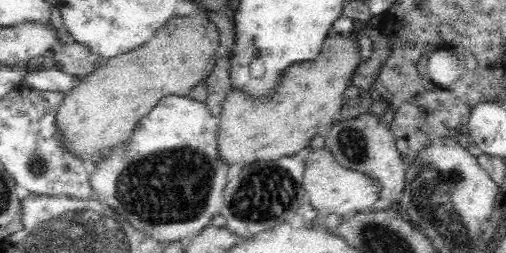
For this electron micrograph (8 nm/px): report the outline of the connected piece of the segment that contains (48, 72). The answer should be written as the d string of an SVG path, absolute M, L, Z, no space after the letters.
M47 63L44 68L27 73L22 82L18 84L29 86L34 90L44 90L48 92L62 91L64 94L72 90L84 80L84 76L76 78L73 74L62 72L55 65Z

